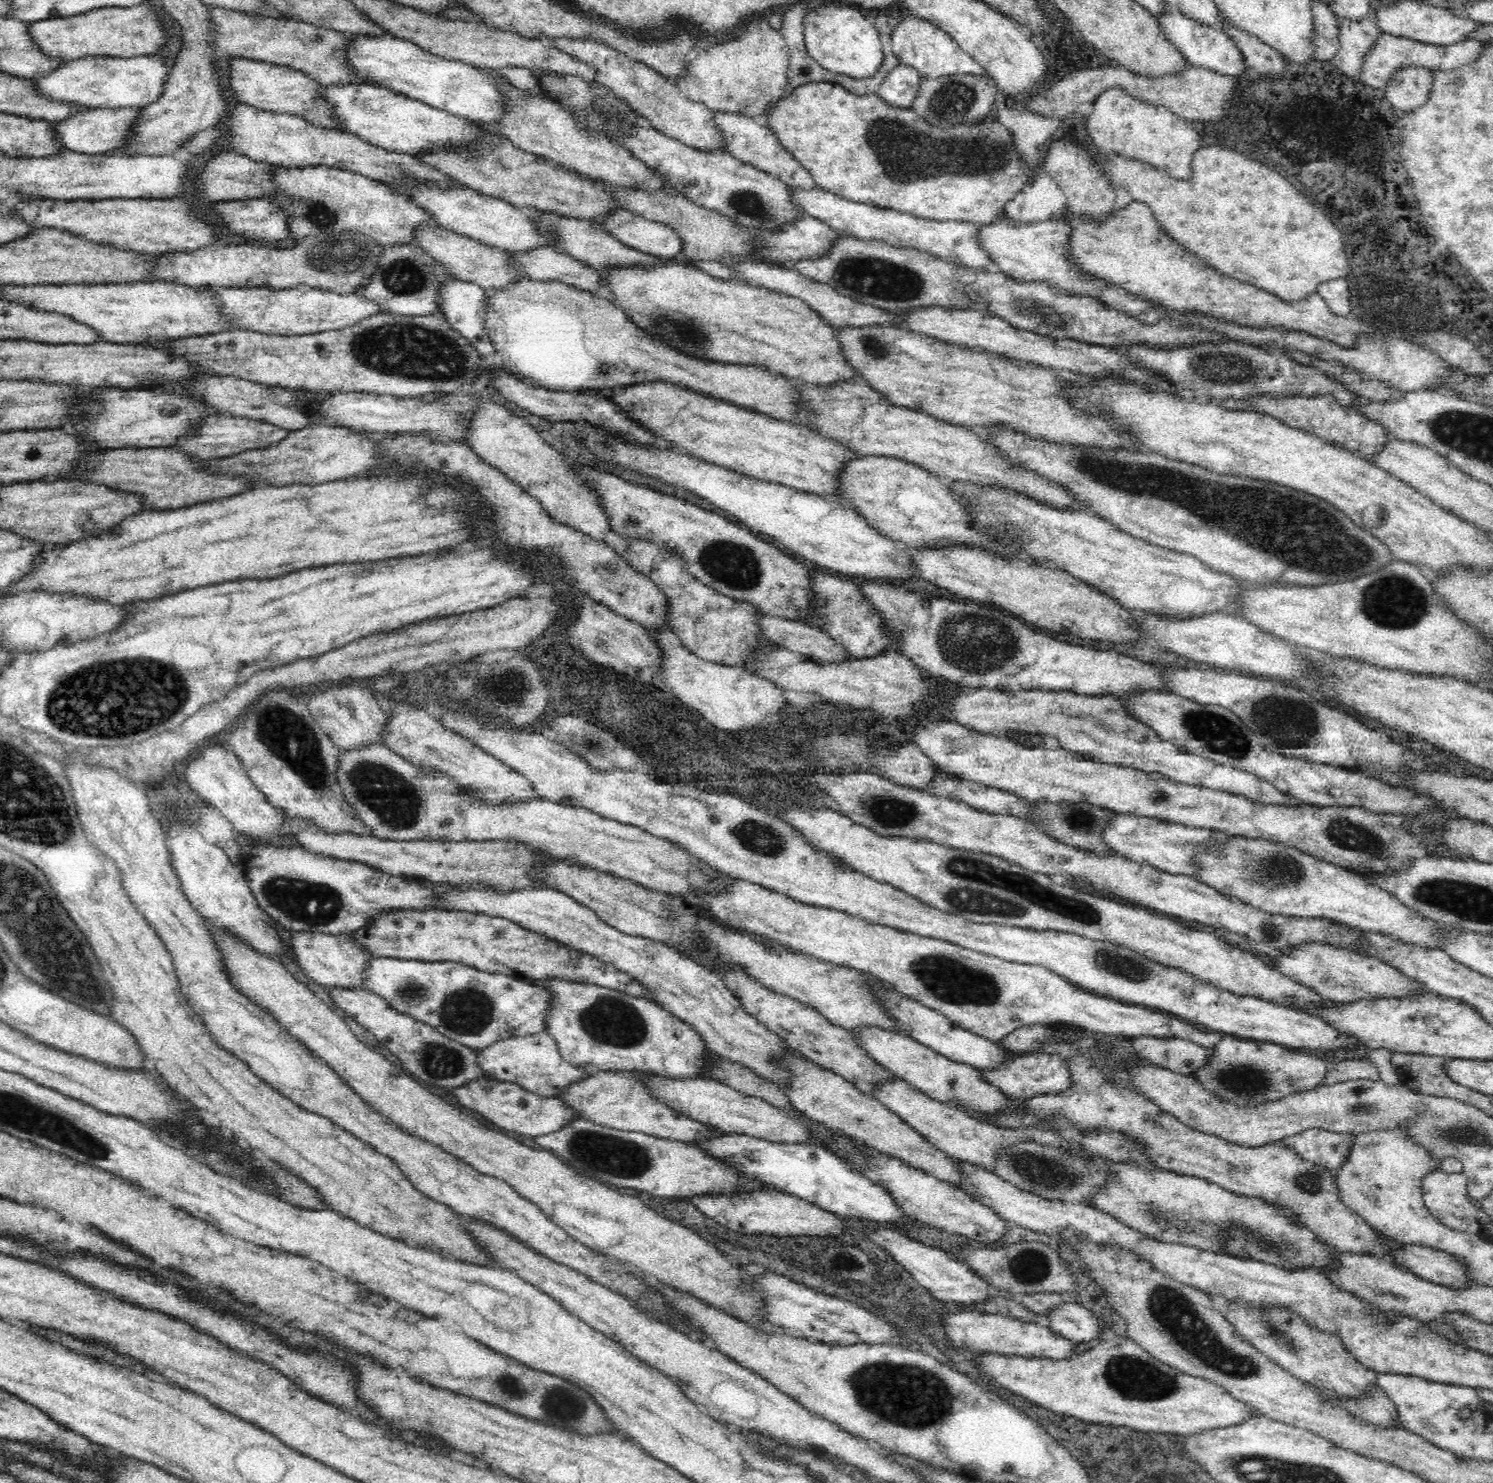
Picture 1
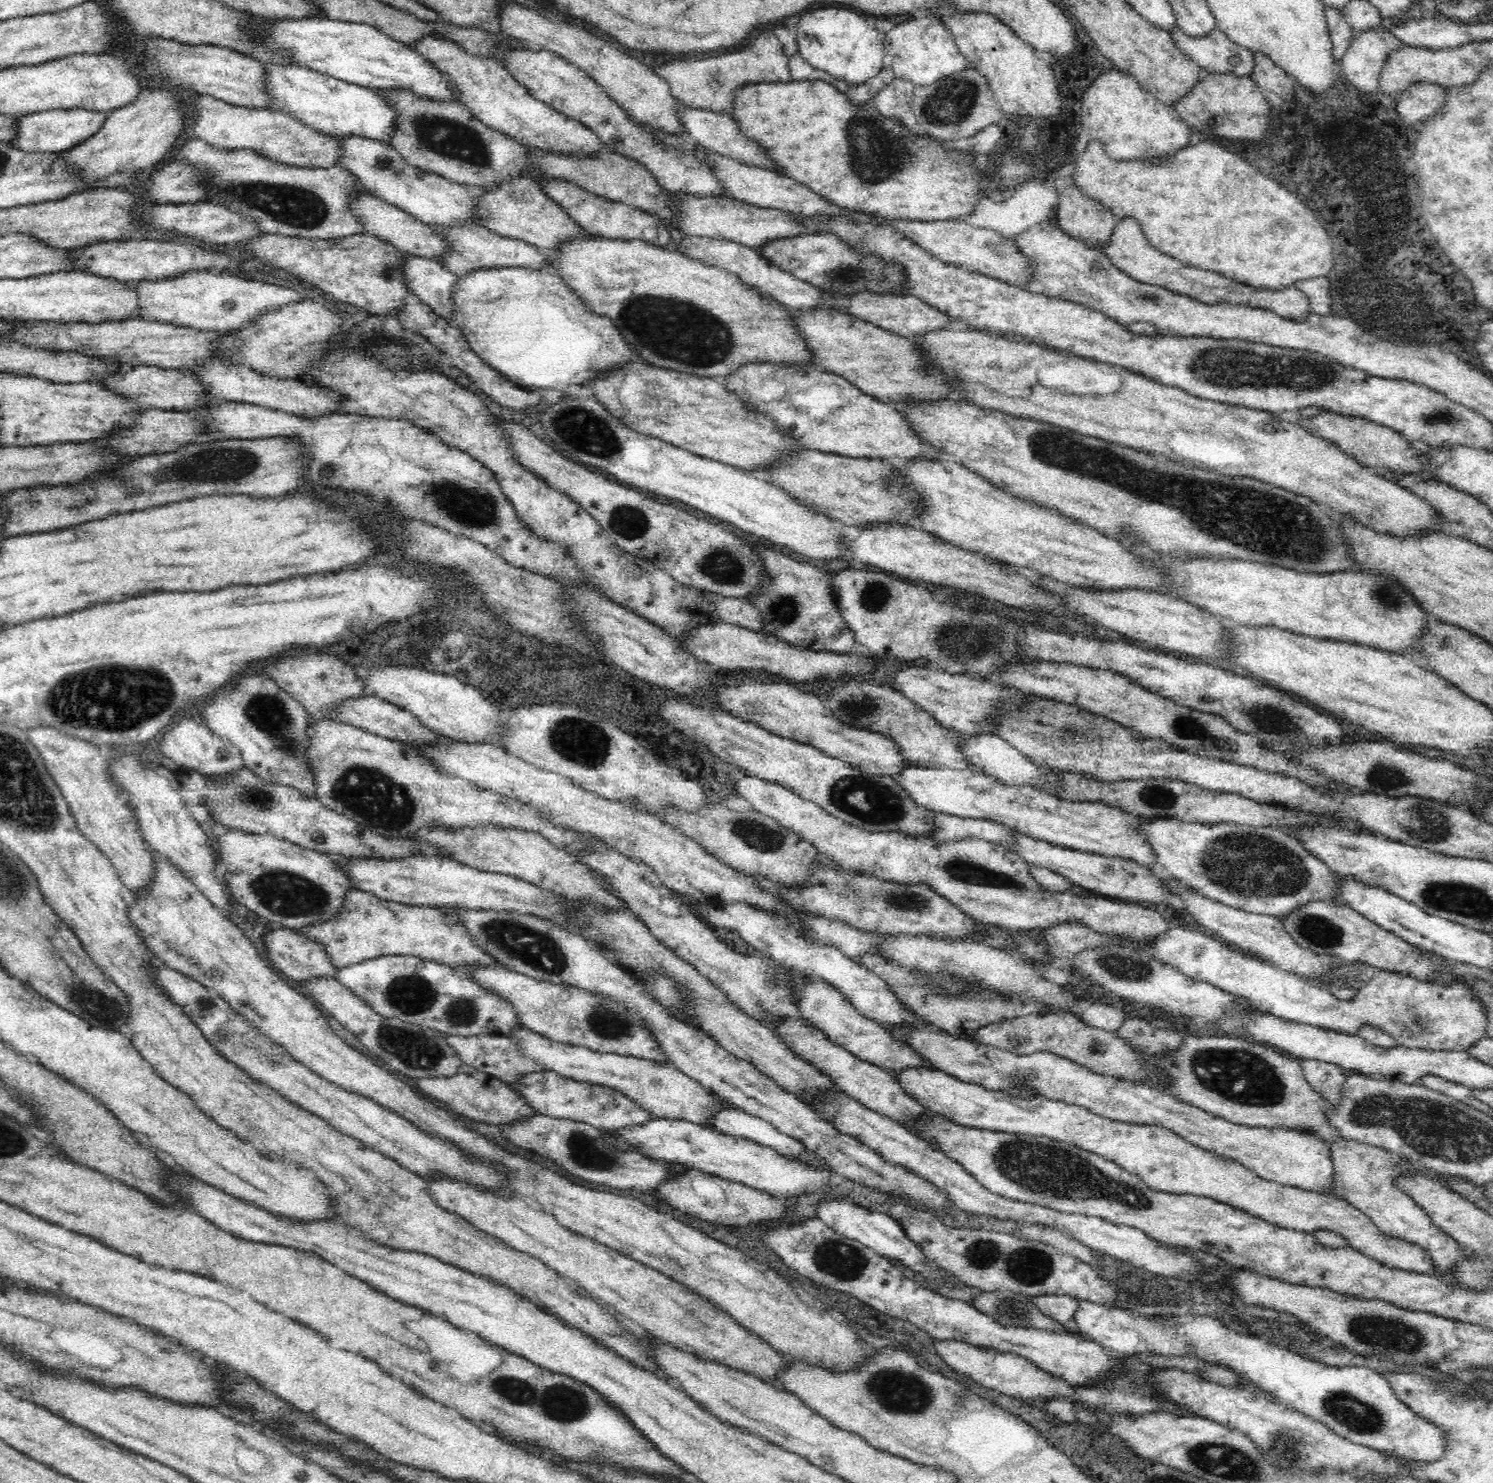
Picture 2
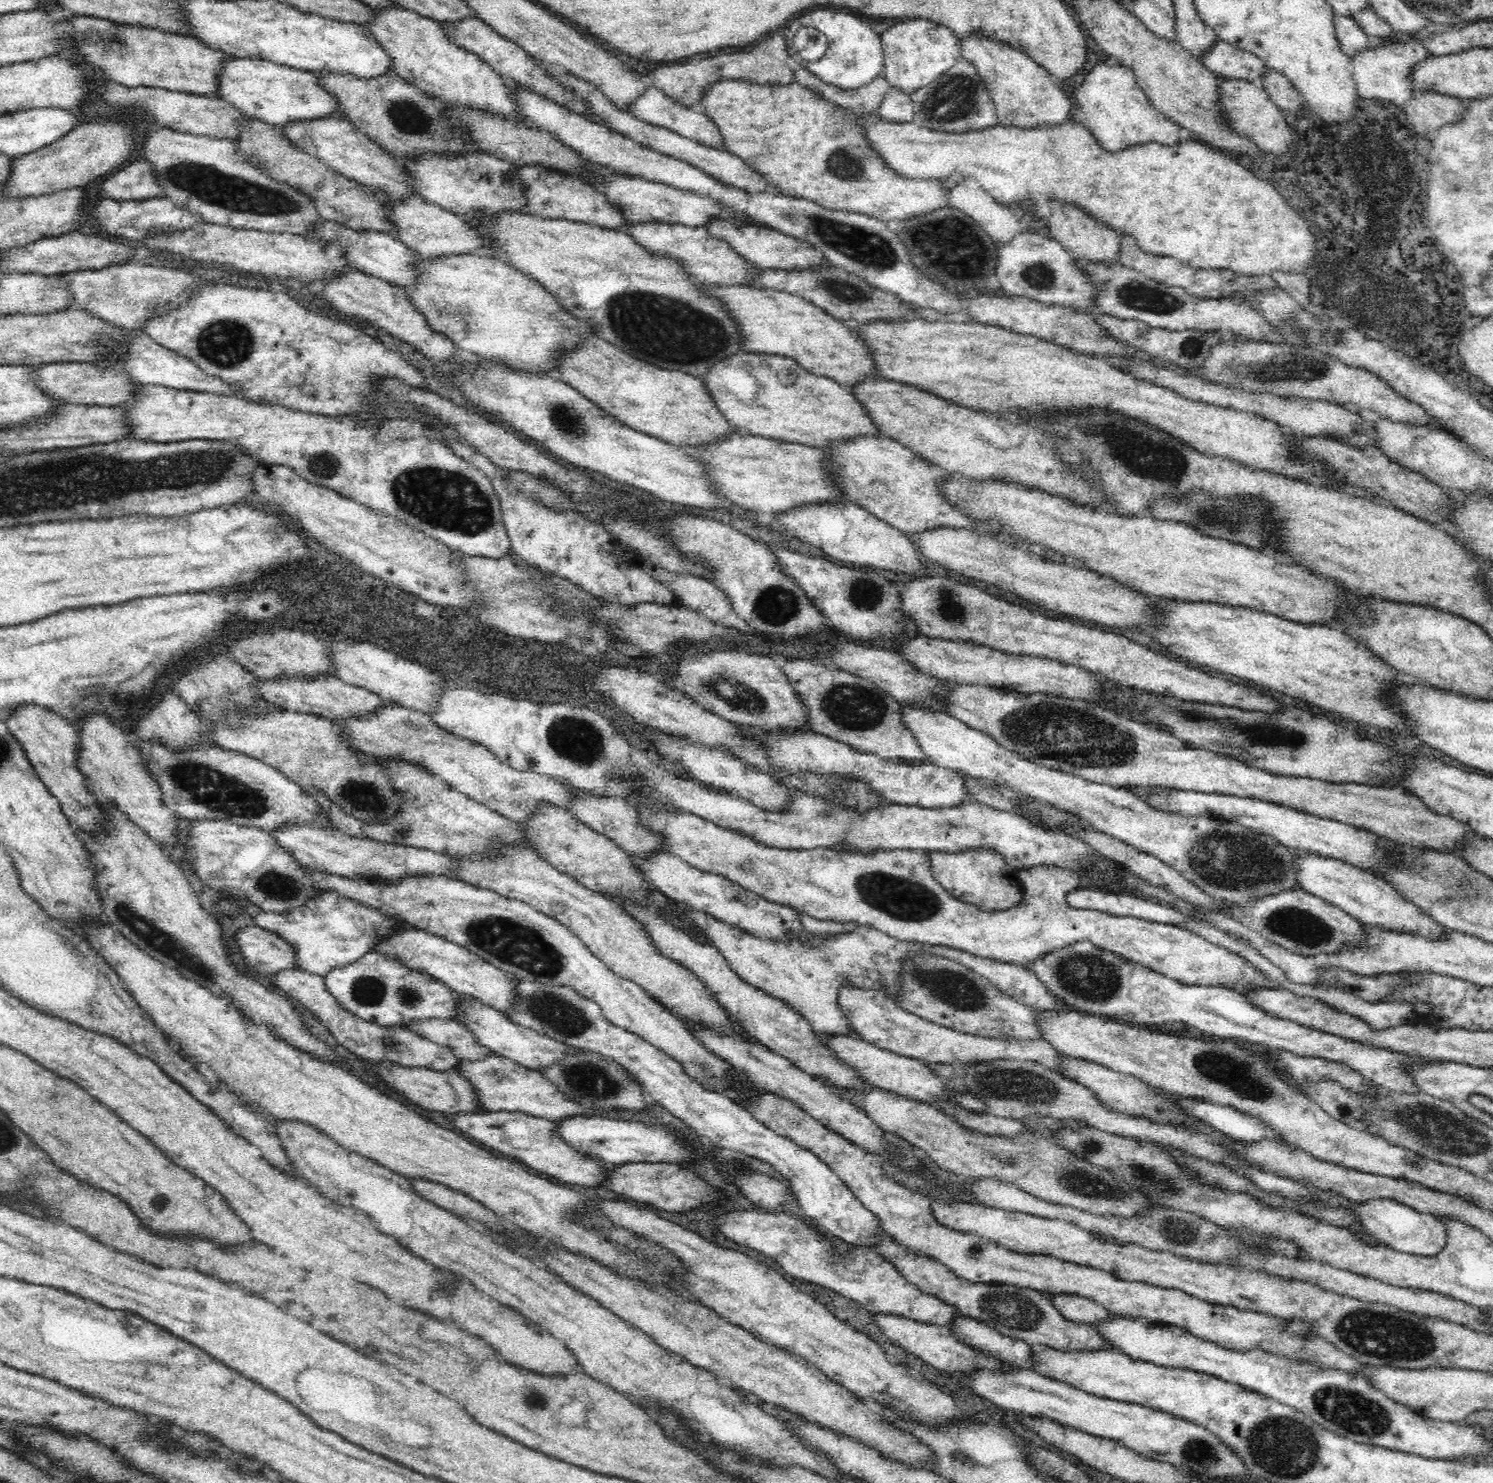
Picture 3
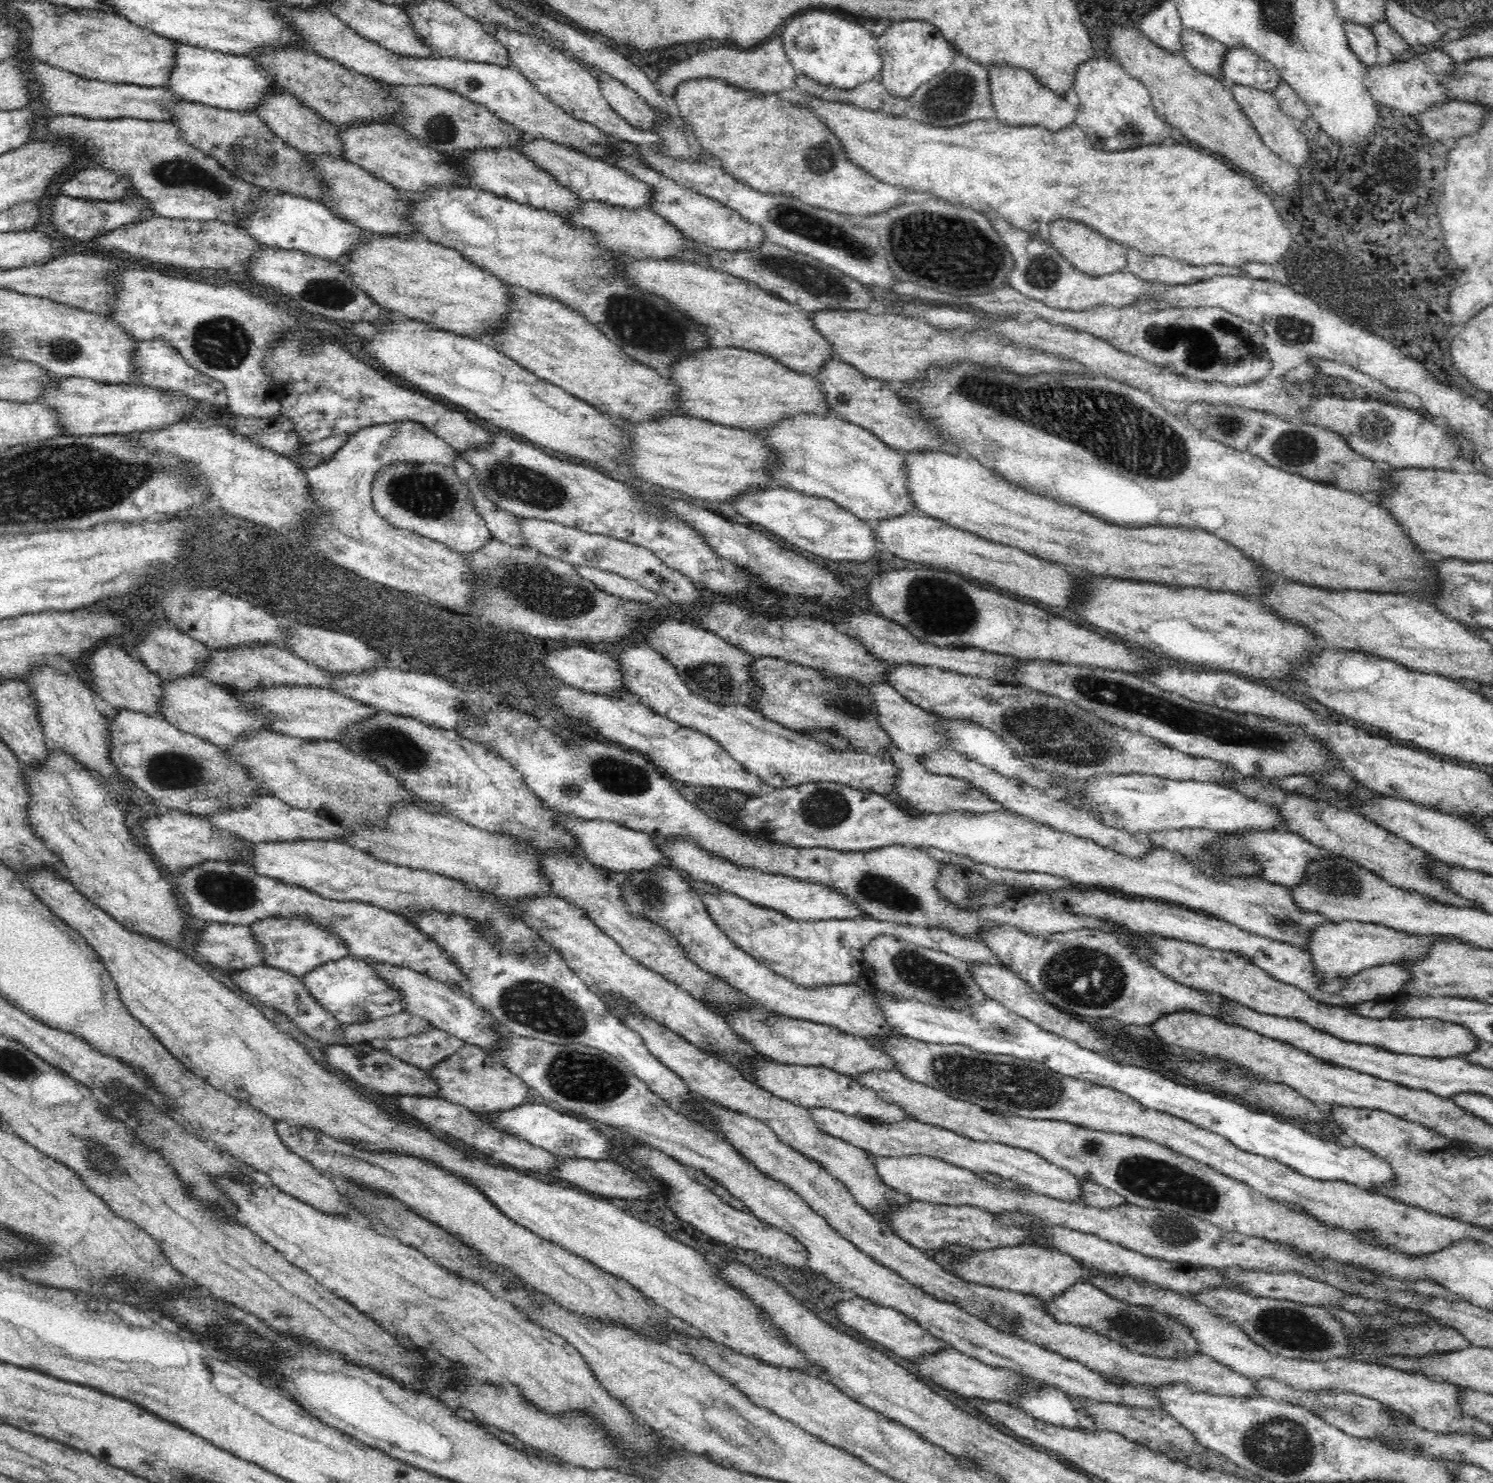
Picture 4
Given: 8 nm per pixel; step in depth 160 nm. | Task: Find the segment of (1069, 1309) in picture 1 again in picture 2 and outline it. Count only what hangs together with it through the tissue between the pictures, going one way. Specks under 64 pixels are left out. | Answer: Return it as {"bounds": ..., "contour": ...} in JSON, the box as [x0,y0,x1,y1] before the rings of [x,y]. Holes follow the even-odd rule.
{"bounds":[1068,1300,1446,1462],"contour":[[[1078,1300],[1072,1320],[1068,1325],[1081,1334],[1086,1340],[1097,1342],[1110,1350],[1122,1353],[1144,1354],[1146,1351],[1164,1353],[1164,1355],[1185,1355],[1196,1351],[1198,1357],[1206,1361],[1218,1361],[1224,1365],[1232,1365],[1236,1373],[1244,1375],[1248,1381],[1256,1386],[1260,1385],[1271,1396],[1280,1397],[1282,1402],[1289,1404],[1291,1408],[1306,1416],[1324,1423],[1335,1433],[1362,1446],[1376,1450],[1396,1451],[1398,1455],[1406,1459],[1432,1462],[1438,1460],[1445,1451],[1446,1434],[1426,1418],[1420,1418],[1414,1414],[1406,1404],[1396,1395],[1386,1379],[1376,1370],[1376,1367],[1344,1366],[1336,1367],[1325,1365],[1322,1362],[1313,1361],[1300,1356],[1290,1349],[1284,1349],[1278,1345],[1267,1342],[1264,1337],[1258,1337],[1250,1332],[1235,1331],[1228,1328],[1218,1317],[1214,1316],[1180,1316],[1180,1324],[1163,1324],[1161,1320],[1150,1320],[1145,1313],[1137,1313],[1118,1306],[1096,1304],[1089,1301]]]}

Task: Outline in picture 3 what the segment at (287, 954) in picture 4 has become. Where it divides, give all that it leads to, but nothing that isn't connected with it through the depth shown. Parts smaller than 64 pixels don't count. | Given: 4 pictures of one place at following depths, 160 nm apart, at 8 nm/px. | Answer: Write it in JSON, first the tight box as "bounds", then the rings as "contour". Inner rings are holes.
{"bounds":[248,891,418,976],"contour":[[[326,891],[314,900],[310,900],[306,906],[300,906],[286,914],[264,912],[258,907],[250,906],[248,913],[252,916],[254,924],[266,930],[276,932],[292,945],[298,947],[298,968],[308,972],[326,976],[334,968],[342,968],[348,964],[354,964],[368,954],[374,952],[376,946],[384,940],[390,939],[394,932],[400,930],[418,929],[380,907],[372,907],[342,895],[338,891]]]}

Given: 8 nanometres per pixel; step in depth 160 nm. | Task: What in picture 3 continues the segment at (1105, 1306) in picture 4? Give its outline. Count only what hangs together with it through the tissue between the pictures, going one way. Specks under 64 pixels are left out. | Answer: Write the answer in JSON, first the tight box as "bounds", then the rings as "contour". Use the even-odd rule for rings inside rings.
{"bounds":[1052,1293,1111,1324],"contour":[[[1061,1293],[1053,1296],[1052,1302],[1059,1314],[1072,1322],[1094,1324],[1111,1314],[1091,1299],[1077,1295]]]}

